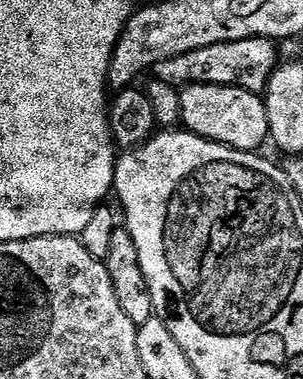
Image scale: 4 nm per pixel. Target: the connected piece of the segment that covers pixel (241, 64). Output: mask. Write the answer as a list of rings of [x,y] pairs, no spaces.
[[[241,39],[231,43],[212,45],[208,49],[196,49],[168,61],[160,61],[152,68],[153,78],[175,85],[191,83],[215,83],[225,87],[248,89],[253,95],[262,95],[272,73],[278,68],[280,56],[272,39]]]

